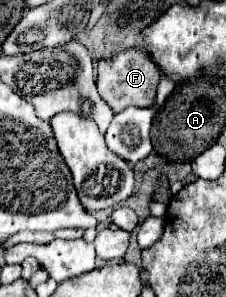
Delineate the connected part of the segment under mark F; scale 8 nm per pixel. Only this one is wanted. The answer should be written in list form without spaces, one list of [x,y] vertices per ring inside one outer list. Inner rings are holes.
[[[143,46],[127,48],[123,52],[117,52],[111,60],[99,62],[99,76],[97,76],[97,88],[101,98],[115,110],[121,112],[129,106],[137,108],[151,108],[155,104],[157,96],[157,84],[161,80],[161,68],[155,66],[153,58],[149,58],[149,50]]]

